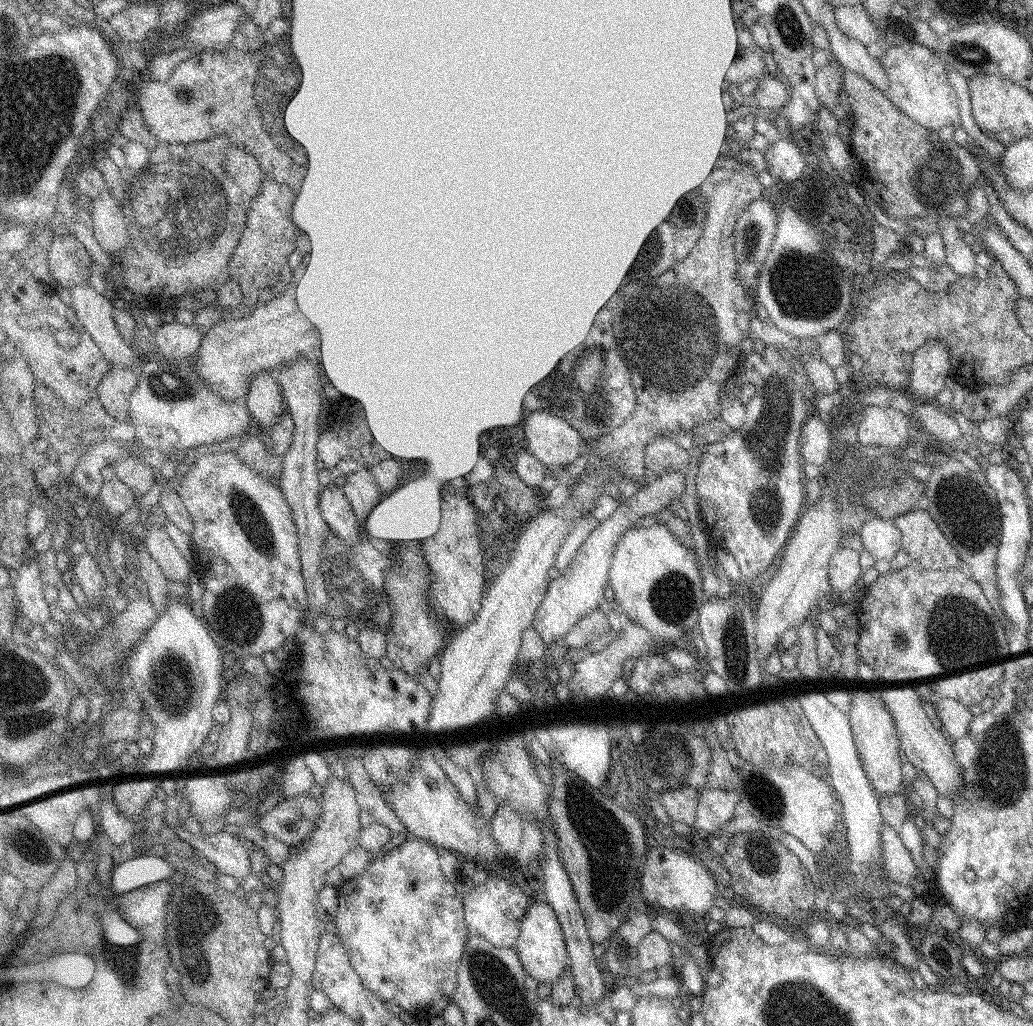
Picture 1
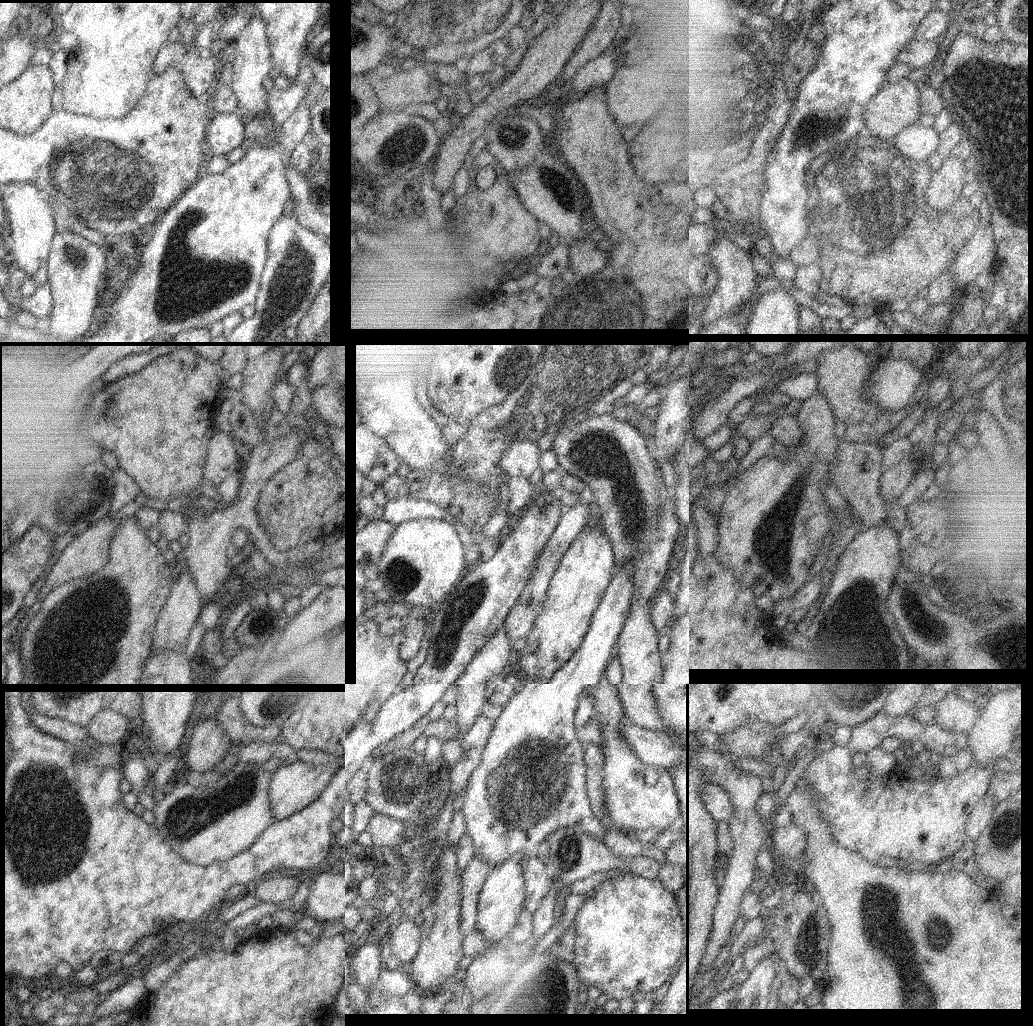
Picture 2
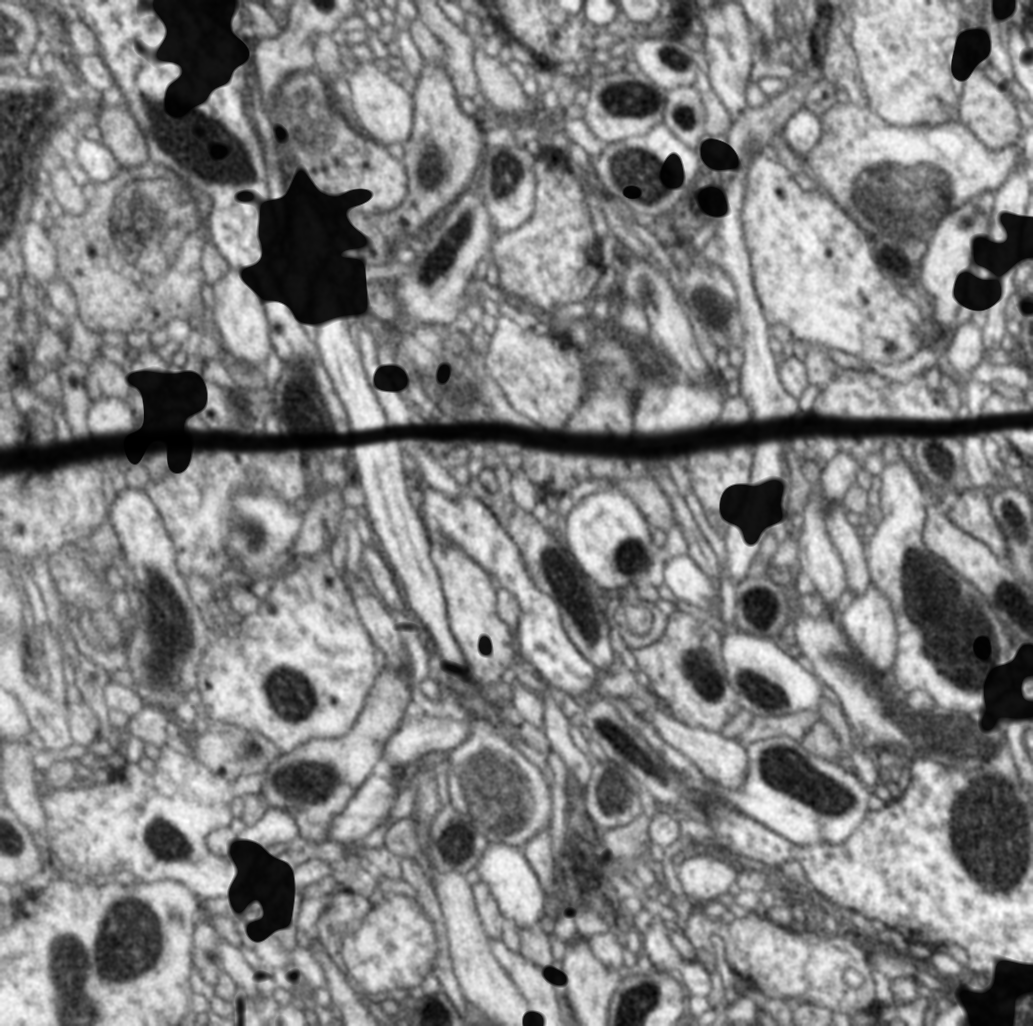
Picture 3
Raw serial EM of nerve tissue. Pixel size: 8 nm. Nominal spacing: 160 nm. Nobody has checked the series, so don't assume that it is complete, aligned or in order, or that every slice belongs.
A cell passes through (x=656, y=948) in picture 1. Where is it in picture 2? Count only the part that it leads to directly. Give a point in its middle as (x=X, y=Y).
(x=403, y=938)

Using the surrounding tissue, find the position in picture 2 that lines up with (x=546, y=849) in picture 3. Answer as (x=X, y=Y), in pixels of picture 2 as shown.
(x=483, y=842)

